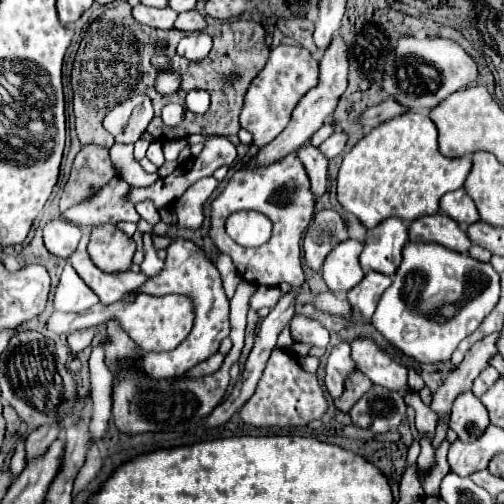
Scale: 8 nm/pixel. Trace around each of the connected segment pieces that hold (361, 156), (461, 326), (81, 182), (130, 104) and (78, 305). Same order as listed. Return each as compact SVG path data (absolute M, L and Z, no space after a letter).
M405 112L375 126L343 156L343 164L337 176L337 200L345 210L355 214L365 228L373 228L389 216L397 216L403 222L413 222L415 218L439 212L439 198L445 192L461 188L469 170L469 156L447 158L437 150L437 128L429 116L419 112Z
M407 242L403 248L403 260L393 276L393 284L385 290L379 306L371 318L371 324L393 344L399 352L415 358L417 362L445 362L451 358L459 342L477 330L477 326L489 316L499 302L499 274L489 262L479 262L469 254L449 250L435 242Z
M95 144L83 146L75 156L59 208L67 210L71 204L79 204L79 200L85 200L87 196L91 196L91 192L97 192L115 174L117 172L109 158L99 160L99 146Z
M133 96L115 106L103 120L105 130L121 144L133 144L147 130L153 118L153 106L149 96Z
M67 264L57 292L55 292L55 310L59 312L83 312L99 302L99 296L77 276L77 272Z

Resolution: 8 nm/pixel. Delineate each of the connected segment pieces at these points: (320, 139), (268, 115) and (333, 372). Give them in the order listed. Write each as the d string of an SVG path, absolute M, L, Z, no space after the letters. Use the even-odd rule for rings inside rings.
M333 121L325 123L311 138L311 144L313 146L320 146L331 134L335 131L336 125Z
M283 44L271 50L265 68L255 76L245 94L245 104L241 112L241 126L253 134L253 142L259 148L267 146L271 140L275 140L275 136L283 132L297 102L305 96L307 90L311 90L311 86L317 84L317 74L317 60L305 48Z
M339 344L335 346L335 350L331 352L329 360L327 360L327 376L325 376L325 388L333 398L339 398L343 388L345 388L345 380L355 372L355 362L351 358L351 346L349 344Z

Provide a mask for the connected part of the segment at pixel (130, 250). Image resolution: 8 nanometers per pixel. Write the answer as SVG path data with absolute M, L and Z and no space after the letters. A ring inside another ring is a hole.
M101 224L91 228L87 252L99 270L109 274L127 272L133 264L135 240L113 224Z

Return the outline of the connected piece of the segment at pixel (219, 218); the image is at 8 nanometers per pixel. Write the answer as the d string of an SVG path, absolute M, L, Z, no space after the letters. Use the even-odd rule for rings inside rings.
M295 154L275 160L275 164L241 168L237 170L227 188L211 204L211 238L215 246L229 254L242 278L257 286L279 286L282 282L297 288L303 282L301 238L315 212L313 194L309 190L309 178ZM237 210L257 210L273 222L271 240L259 248L244 248L234 242L225 232L225 220Z

